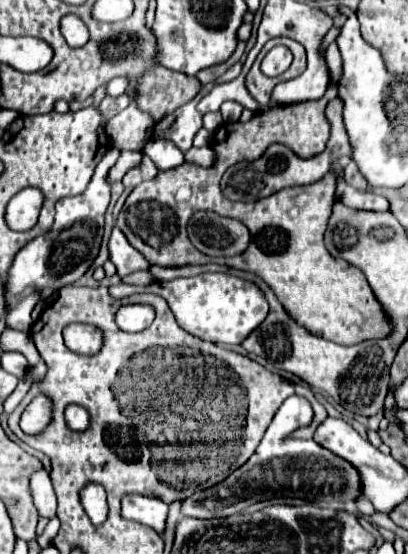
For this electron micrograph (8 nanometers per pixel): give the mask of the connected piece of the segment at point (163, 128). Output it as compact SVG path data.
M207 84L201 88L201 92L197 94L197 98L193 98L191 102L187 102L185 106L177 108L171 116L163 118L155 130L153 130L153 138L169 138L173 140L183 152L187 152L191 148L193 136L199 132L199 128L203 128L203 120L201 114L197 112L197 104L199 100L213 88L213 84Z

